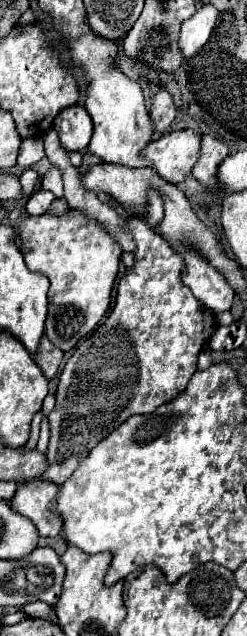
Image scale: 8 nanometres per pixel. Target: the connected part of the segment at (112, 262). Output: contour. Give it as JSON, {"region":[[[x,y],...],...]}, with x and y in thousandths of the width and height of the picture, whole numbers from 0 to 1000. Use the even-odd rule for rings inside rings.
{"region":[[[271,330],[263,336],[166,336],[166,340],[93,340],[77,349],[77,374],[85,374],[85,399],[101,406],[101,415],[117,425],[174,428],[198,443],[198,484],[215,484],[190,494],[182,506],[182,528],[239,544],[255,553],[312,544],[312,538],[368,525],[368,519],[401,509],[401,503],[425,497],[441,478],[449,478],[449,456],[466,447],[466,437],[482,431],[490,415],[490,387],[449,374],[449,368],[377,343],[352,343],[336,330]]]}

